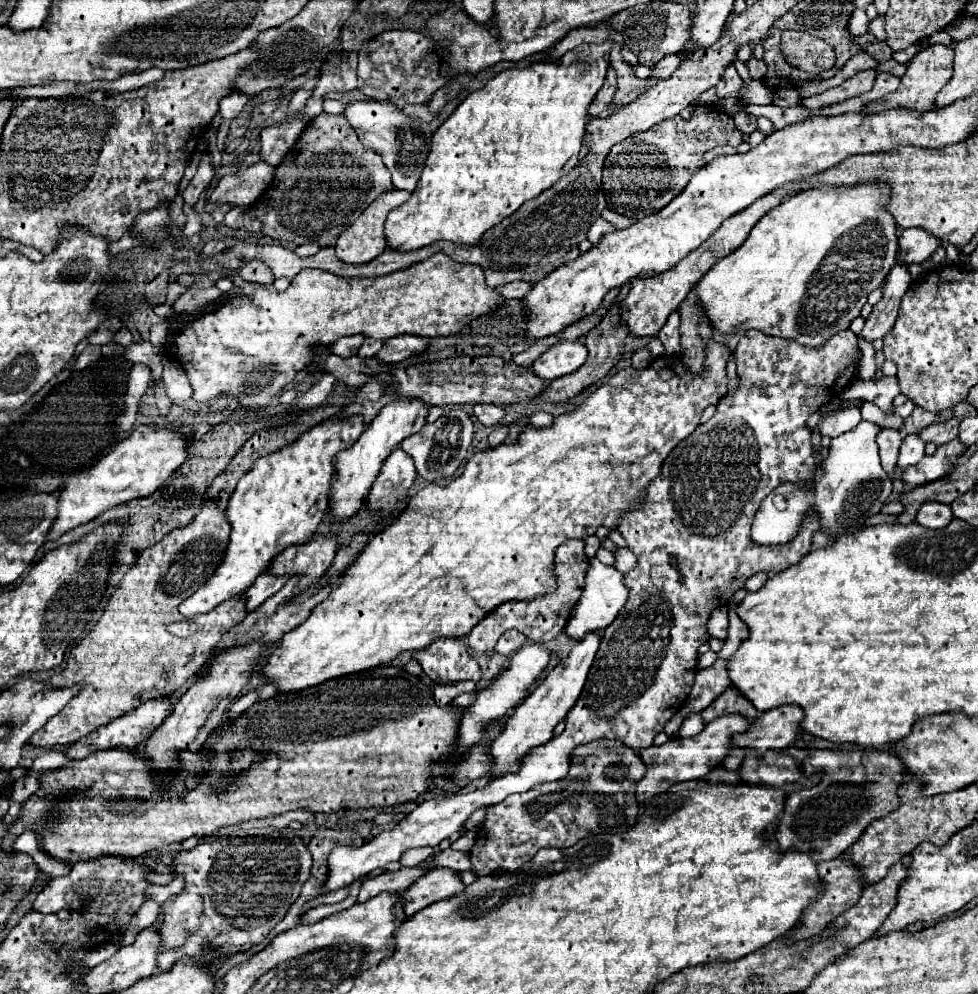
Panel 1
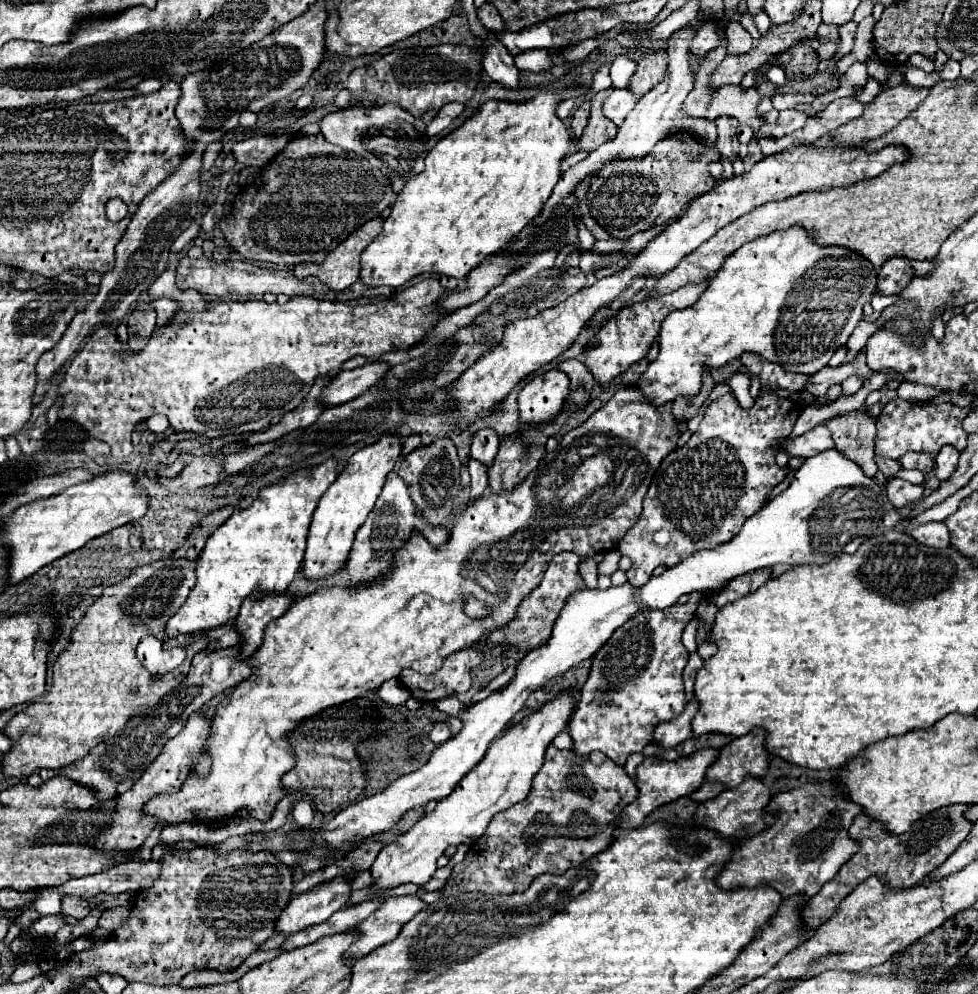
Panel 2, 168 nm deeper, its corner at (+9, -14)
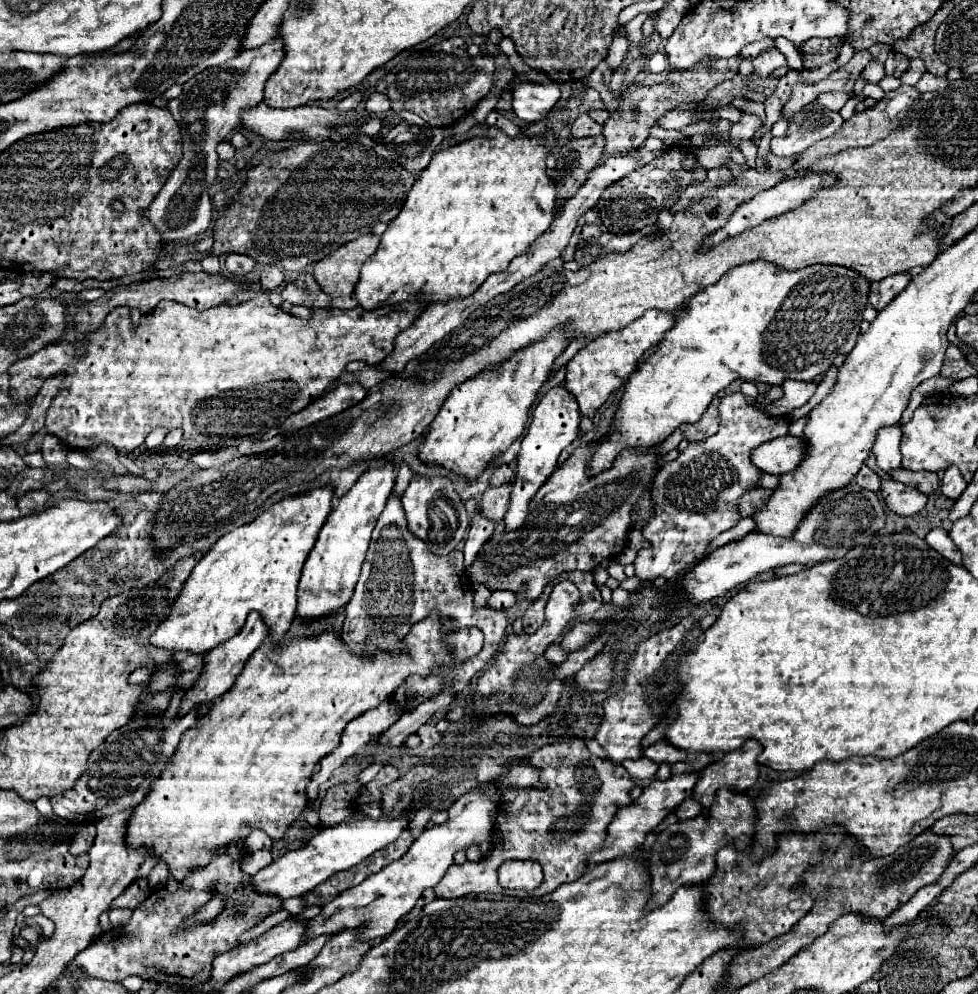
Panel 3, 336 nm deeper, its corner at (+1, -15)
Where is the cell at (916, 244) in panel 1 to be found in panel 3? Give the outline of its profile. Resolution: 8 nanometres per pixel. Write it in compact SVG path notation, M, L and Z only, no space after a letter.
M899 273L899 275L891 275L887 279L871 283L869 305L875 307L877 311L881 311L883 307L887 307L909 285L909 281L911 281L909 273Z

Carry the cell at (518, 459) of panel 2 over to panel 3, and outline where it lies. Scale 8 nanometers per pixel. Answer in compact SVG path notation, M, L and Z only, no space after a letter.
M507 481L499 487L491 487L487 489L481 499L479 499L479 507L483 511L483 515L495 523L499 523L509 507L509 495L513 491L513 481Z

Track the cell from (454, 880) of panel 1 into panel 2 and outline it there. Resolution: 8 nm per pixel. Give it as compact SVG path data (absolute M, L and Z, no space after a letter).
M417 896L385 898L381 906L365 920L361 920L353 930L359 938L343 954L347 960L363 958L367 952L391 942L405 922L409 922L417 912L425 910L427 904Z

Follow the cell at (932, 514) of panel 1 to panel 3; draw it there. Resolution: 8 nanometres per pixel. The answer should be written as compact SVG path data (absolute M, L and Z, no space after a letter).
M931 529L931 531L927 533L925 541L927 541L937 553L941 553L945 559L961 565L961 553L957 551L957 547L955 547L955 543L951 541L951 537L949 537L947 531L943 531L943 529Z

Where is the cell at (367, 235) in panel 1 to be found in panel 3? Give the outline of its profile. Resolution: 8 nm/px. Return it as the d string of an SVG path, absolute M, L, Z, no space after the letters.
M363 235L343 247L327 255L315 263L313 277L319 287L331 297L347 297L353 295L355 283L359 281L363 263L375 253L379 245L379 235Z

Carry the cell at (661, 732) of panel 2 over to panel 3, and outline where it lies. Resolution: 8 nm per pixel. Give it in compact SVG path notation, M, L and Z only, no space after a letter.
M661 739L645 749L645 757L649 757L655 763L663 763L663 761L677 763L677 761L687 759L687 751L679 751L677 747L671 747L671 743L667 743L667 739Z

